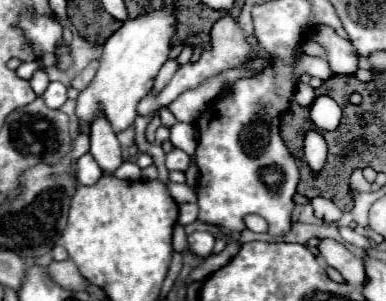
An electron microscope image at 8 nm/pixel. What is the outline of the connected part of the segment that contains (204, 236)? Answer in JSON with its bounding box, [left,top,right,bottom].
[188,232,216,258]

